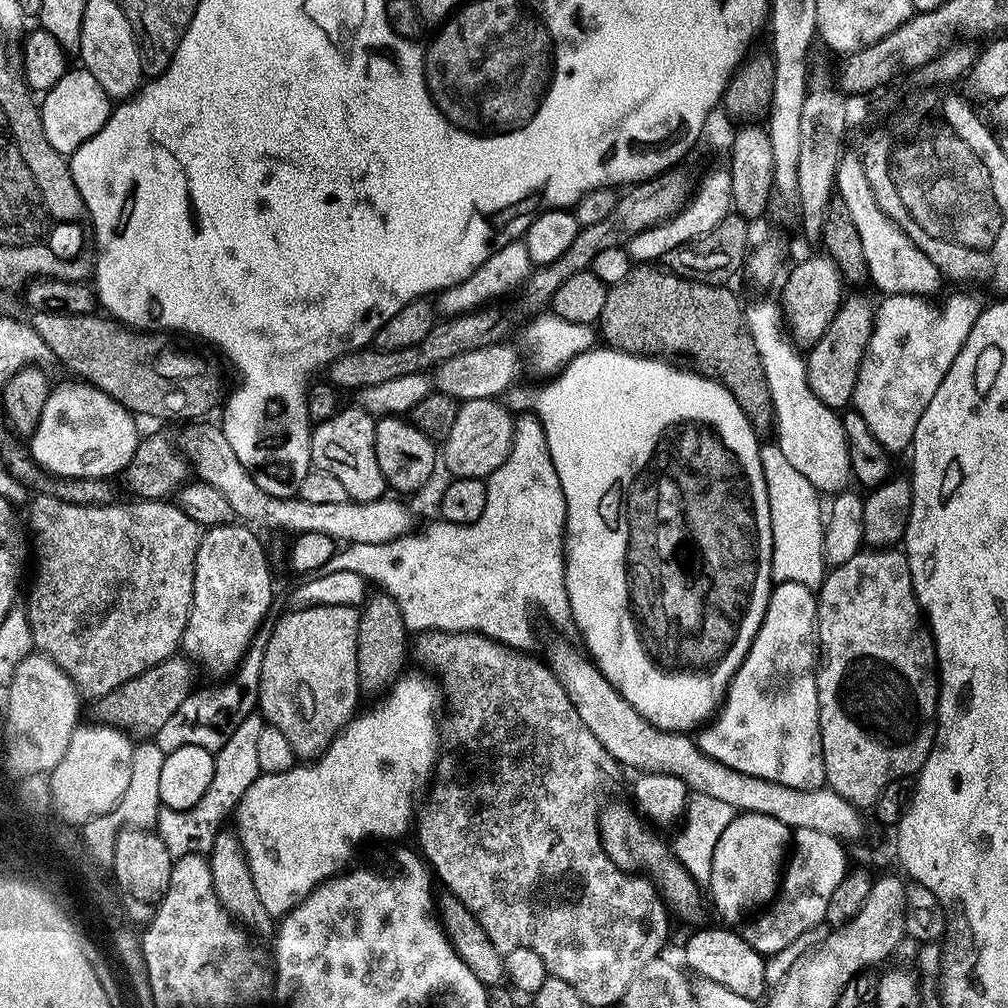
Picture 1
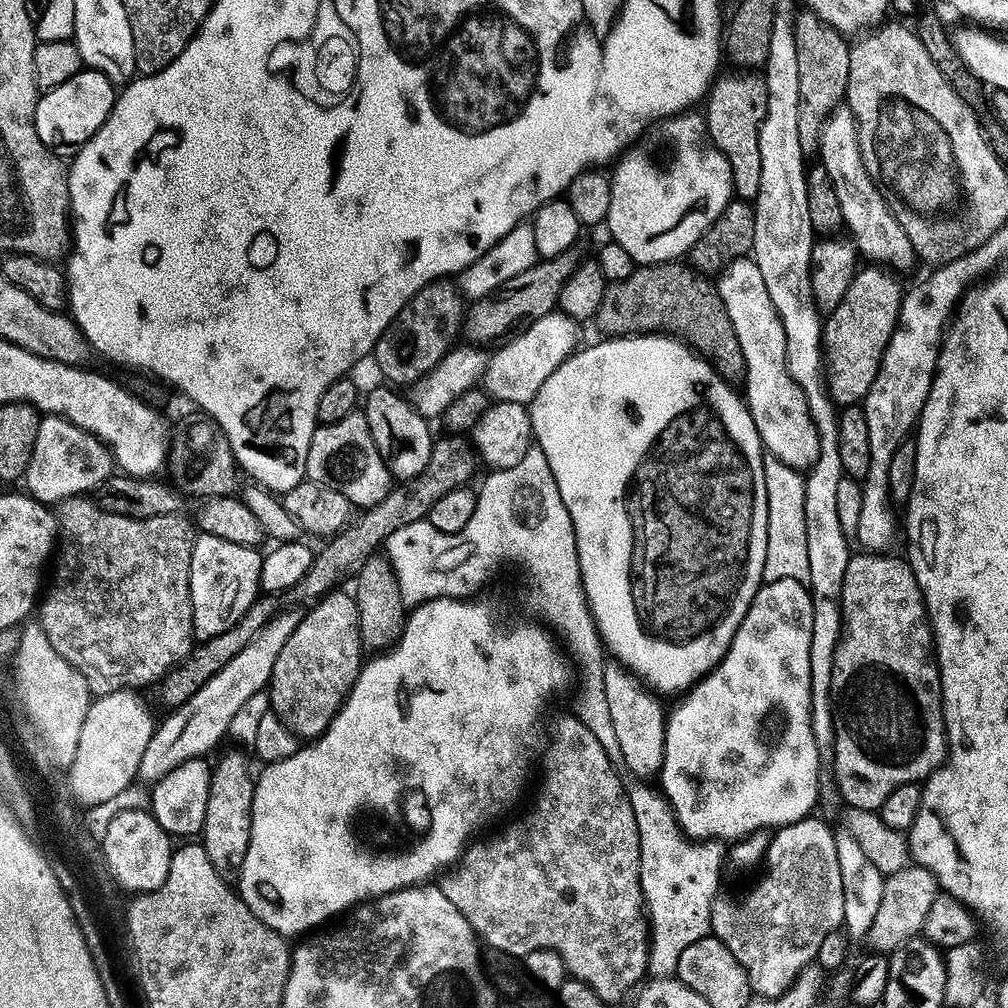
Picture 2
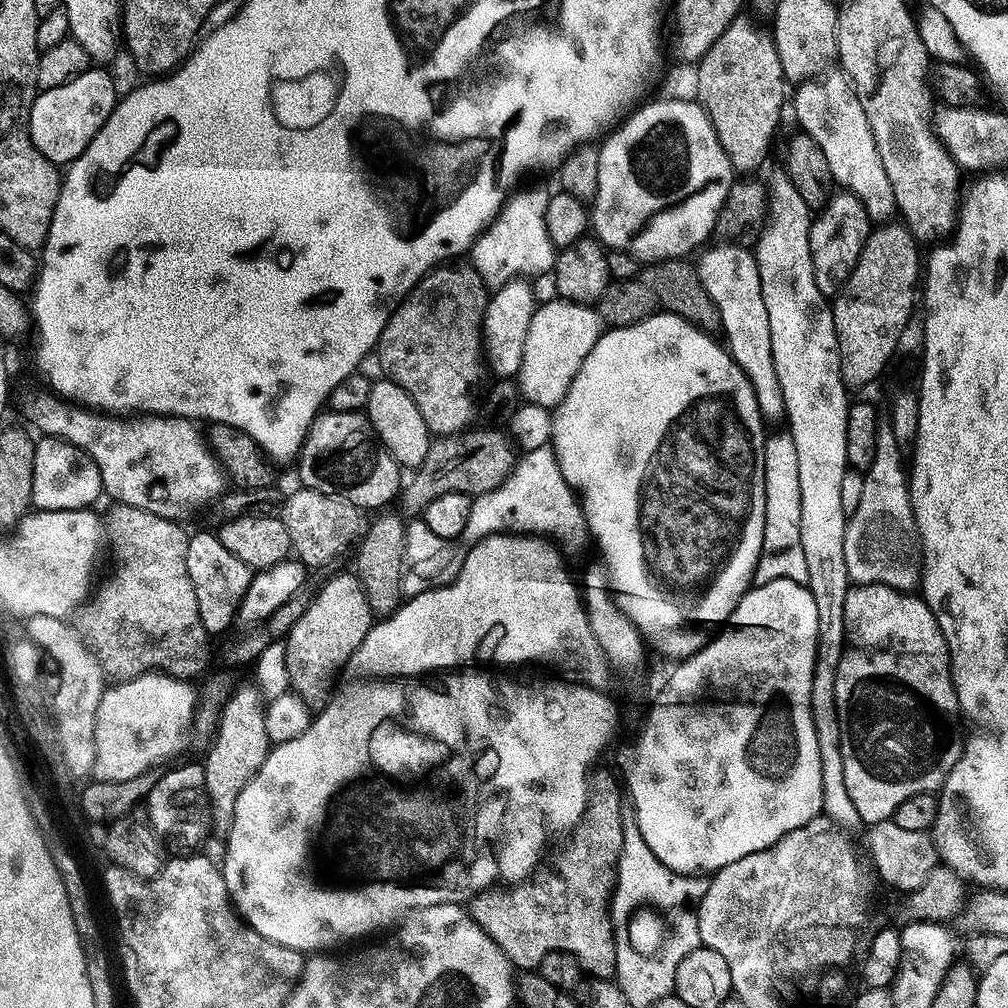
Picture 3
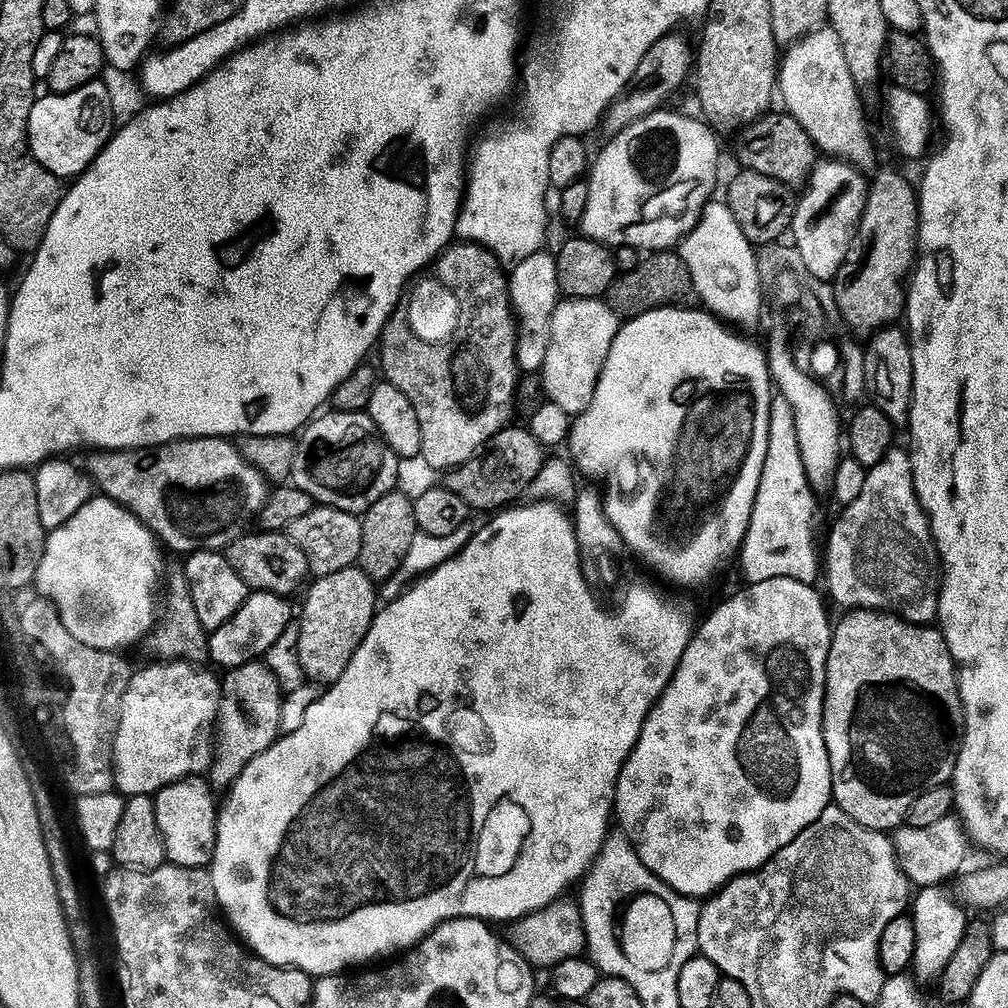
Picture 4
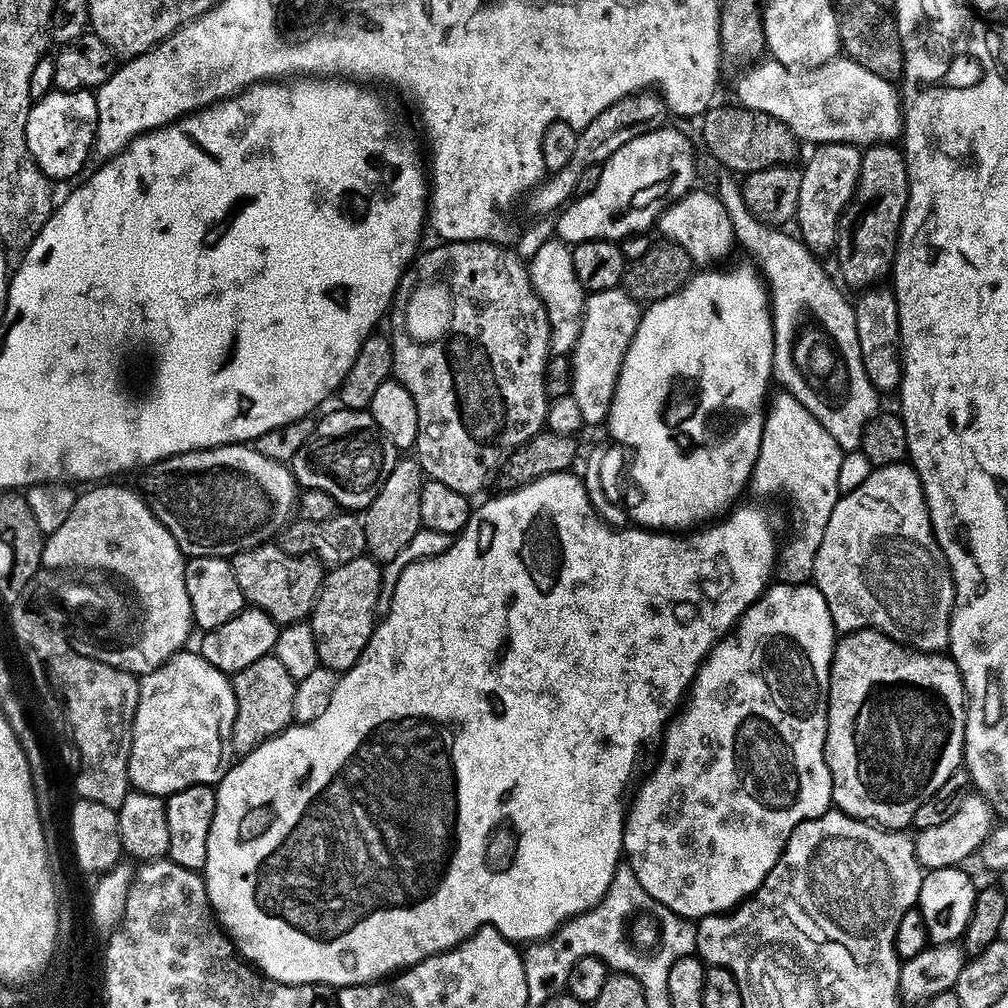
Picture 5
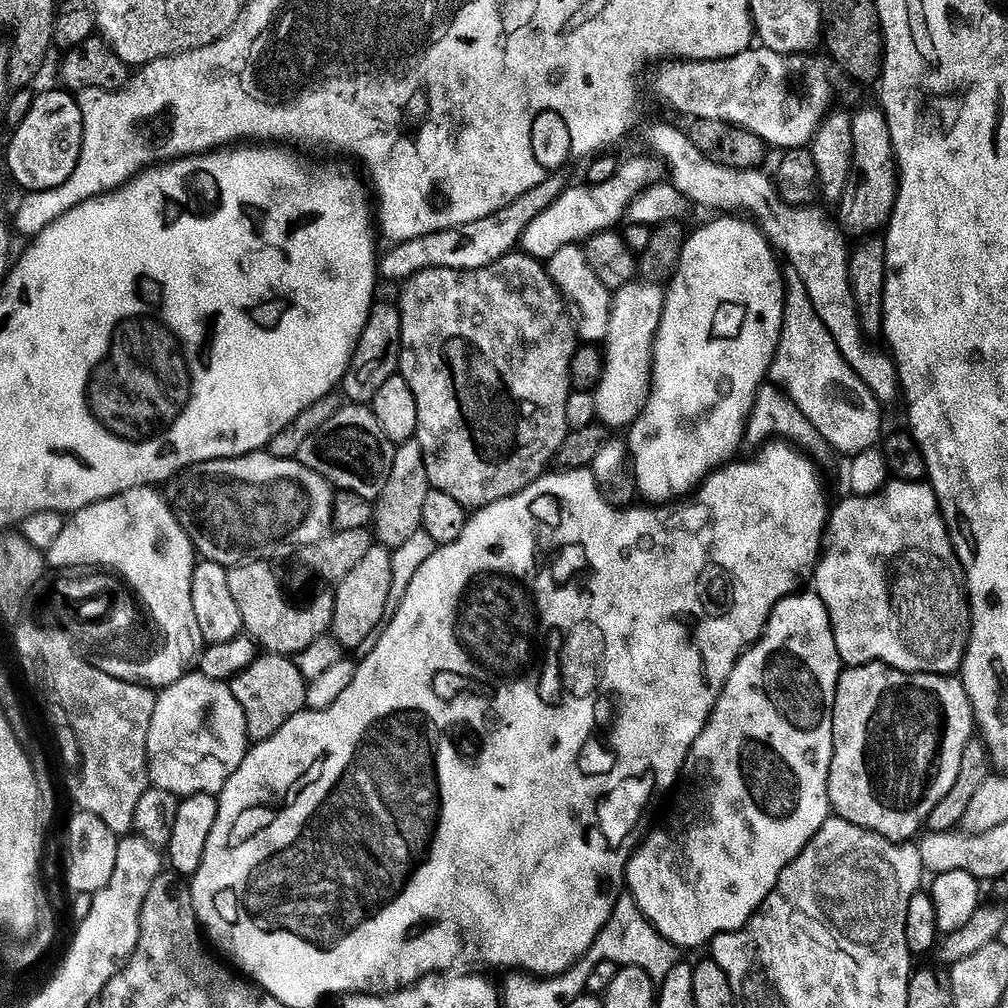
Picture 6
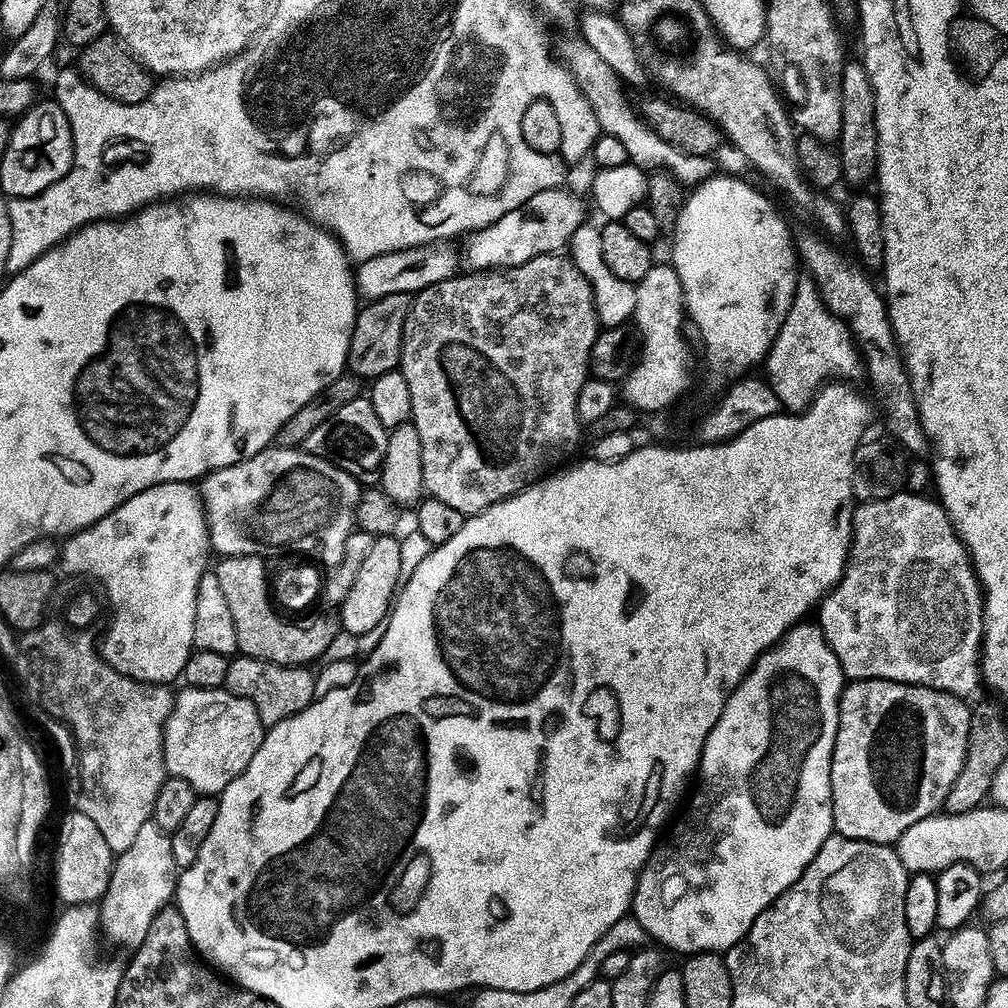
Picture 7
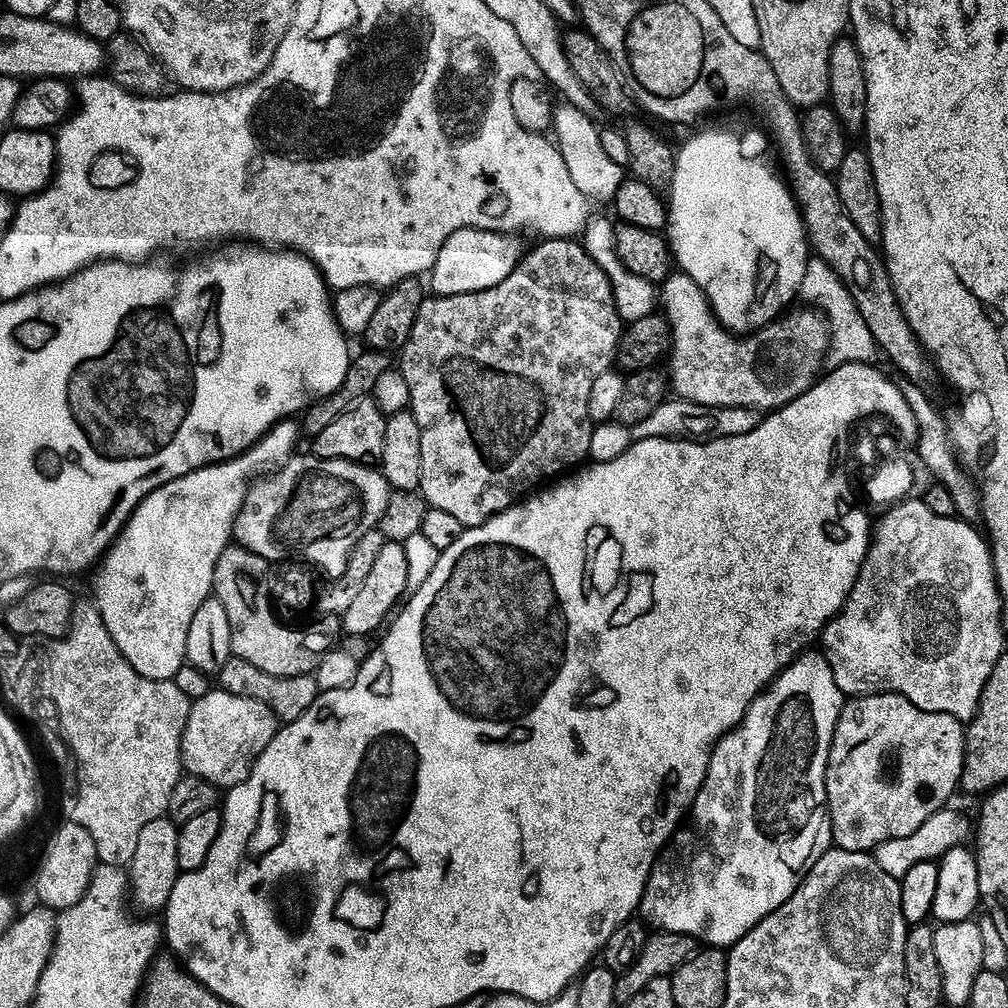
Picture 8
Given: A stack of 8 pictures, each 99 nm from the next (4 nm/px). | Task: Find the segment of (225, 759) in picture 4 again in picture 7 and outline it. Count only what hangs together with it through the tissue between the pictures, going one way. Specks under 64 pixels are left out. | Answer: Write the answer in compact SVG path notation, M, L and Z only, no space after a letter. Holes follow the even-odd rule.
M243 654L233 655L229 659L224 687L234 695L246 698L246 702L250 702L254 710L258 710L258 718L262 718L265 726L277 724L306 710L306 706L317 699L316 677L311 667L275 664Z

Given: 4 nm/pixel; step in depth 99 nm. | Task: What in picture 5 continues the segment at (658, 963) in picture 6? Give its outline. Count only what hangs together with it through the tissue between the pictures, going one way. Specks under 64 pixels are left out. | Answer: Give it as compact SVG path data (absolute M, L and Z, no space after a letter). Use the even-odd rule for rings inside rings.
M638 878L626 880L624 882L624 894L614 894L608 916L604 926L600 926L598 930L598 959L602 963L607 964L612 972L625 972L634 978L638 978L638 982L642 982L642 994L650 994L650 992L664 992L670 994L670 990L666 990L666 981L670 979L670 966L674 966L674 962L678 962L678 958L690 956L696 952L696 930L692 926L684 926L681 932L672 932L674 930L665 930L660 938L660 954L658 956L648 956L648 958L636 958L624 944L622 938L622 922L626 916L630 916L636 908L640 906L650 906L650 901L646 890L642 890L642 882L638 882Z

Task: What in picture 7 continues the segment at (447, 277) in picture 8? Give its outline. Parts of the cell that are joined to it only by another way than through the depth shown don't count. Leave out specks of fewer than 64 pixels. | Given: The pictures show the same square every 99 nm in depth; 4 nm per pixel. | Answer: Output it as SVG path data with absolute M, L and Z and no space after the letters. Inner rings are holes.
M567 187L547 188L538 194L534 194L525 204L510 210L510 214L502 214L498 222L494 222L485 228L475 229L467 237L468 240L462 247L462 260L472 270L495 270L498 268L513 268L522 262L528 262L530 258L548 253L559 253L567 245L569 238L578 230L580 224L585 223L584 204L572 192L567 192Z

